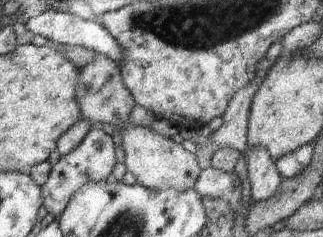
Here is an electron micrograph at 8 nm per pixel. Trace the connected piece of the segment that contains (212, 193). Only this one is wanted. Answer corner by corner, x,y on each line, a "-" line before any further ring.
214,167
199,171
199,177
193,186
198,196
204,198
222,199
228,198
234,186
238,184
235,174
225,173

